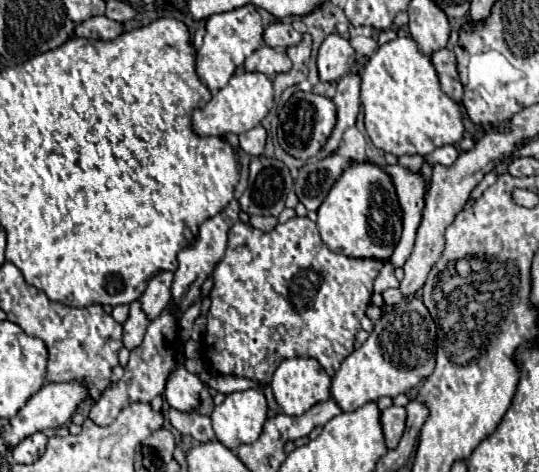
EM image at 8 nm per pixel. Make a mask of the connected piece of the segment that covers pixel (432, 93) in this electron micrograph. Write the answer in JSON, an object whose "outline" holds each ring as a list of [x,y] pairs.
{"outline":[[[396,37],[394,41],[384,43],[378,47],[376,53],[370,55],[368,65],[362,73],[362,85],[360,85],[360,99],[364,107],[364,123],[366,131],[372,139],[372,143],[382,149],[384,153],[392,153],[396,157],[400,155],[412,155],[418,153],[426,157],[438,147],[444,145],[458,145],[464,135],[464,123],[462,123],[462,107],[454,99],[450,99],[442,89],[436,75],[436,69],[432,67],[432,61],[428,55],[420,53],[418,45],[410,37]]]}

